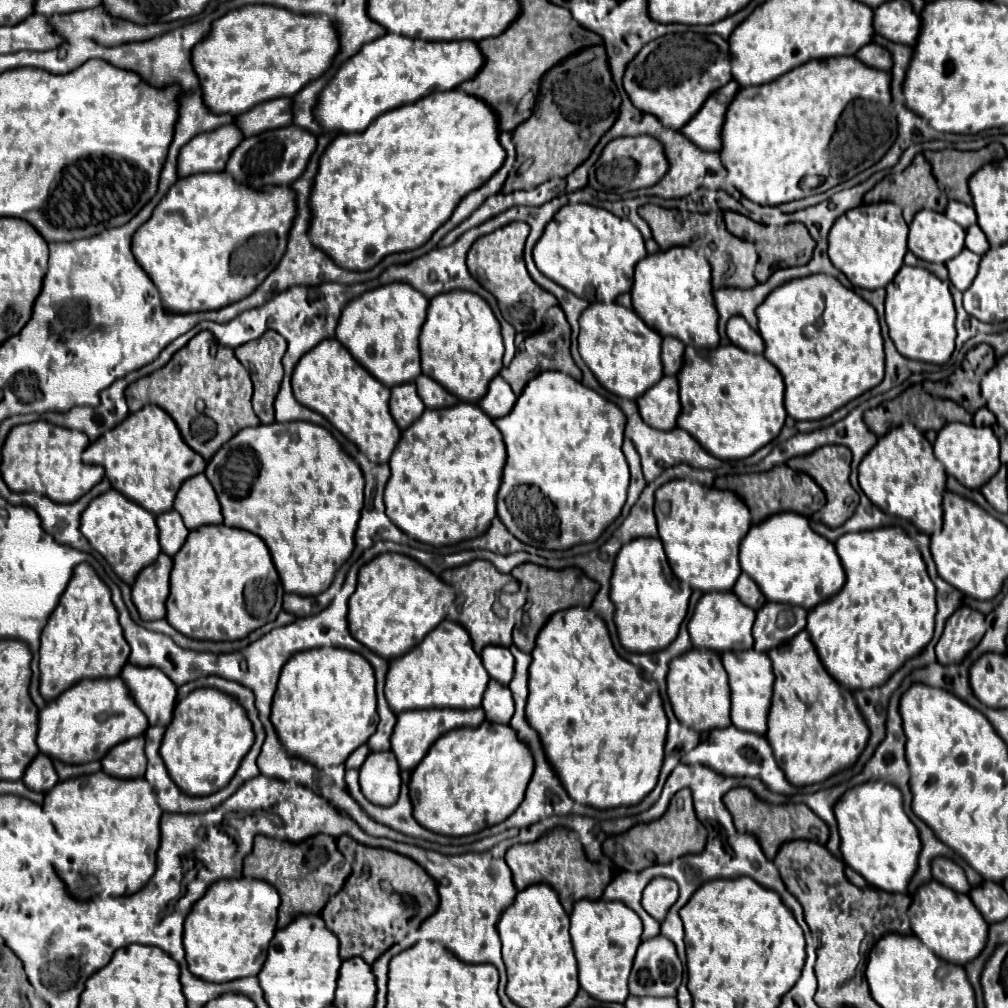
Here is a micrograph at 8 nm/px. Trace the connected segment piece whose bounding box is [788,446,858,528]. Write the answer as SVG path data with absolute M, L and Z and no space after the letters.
M824 446L824 448L818 448L814 454L792 458L788 462L788 466L792 470L800 470L800 472L810 474L810 478L824 490L826 504L824 504L824 508L820 512L814 514L814 520L826 524L828 528L842 526L854 514L854 510L858 506L858 494L850 486L850 480L848 480L848 476L850 476L850 462L852 462L852 452L842 448L842 446Z

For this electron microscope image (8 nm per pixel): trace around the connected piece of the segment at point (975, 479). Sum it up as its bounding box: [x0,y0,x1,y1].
[934,424,1000,490]

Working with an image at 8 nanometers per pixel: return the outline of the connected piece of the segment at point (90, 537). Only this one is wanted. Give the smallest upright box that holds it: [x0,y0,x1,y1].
[80,490,160,586]

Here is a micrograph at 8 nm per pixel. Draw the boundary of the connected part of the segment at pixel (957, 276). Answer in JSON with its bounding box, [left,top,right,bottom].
[946,250,980,290]

